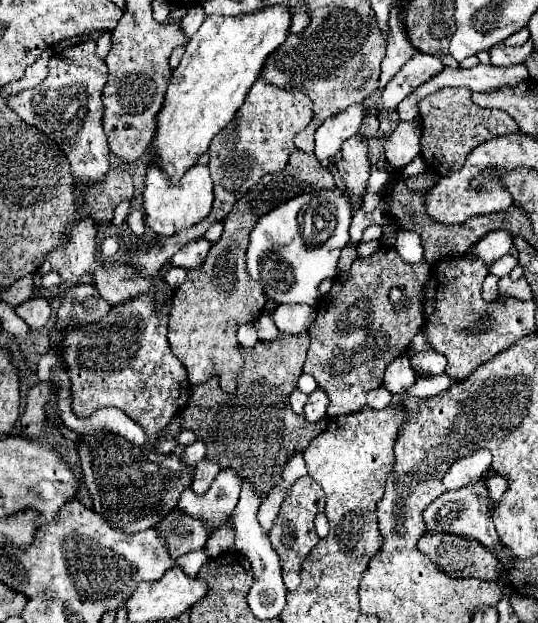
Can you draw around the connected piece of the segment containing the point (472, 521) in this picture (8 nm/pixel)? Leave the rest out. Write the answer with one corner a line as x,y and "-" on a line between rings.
477,481
469,487
463,487
459,491
445,491
431,505
427,505
427,509
423,511
425,529
429,533
455,533
455,535
473,537
495,555
495,549
501,547
501,539
493,527
493,519
489,513
489,501
491,499
489,499
487,489
483,487
481,481

